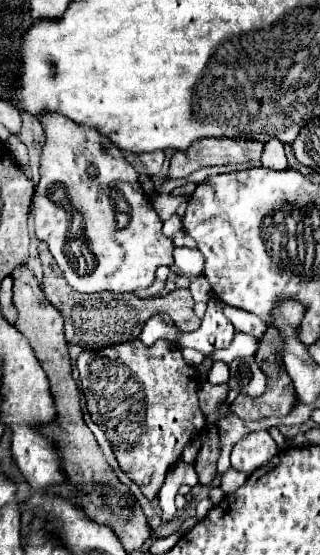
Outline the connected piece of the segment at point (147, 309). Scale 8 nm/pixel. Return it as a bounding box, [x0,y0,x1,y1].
[38,242,200,350]

